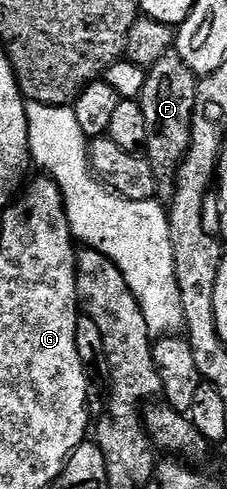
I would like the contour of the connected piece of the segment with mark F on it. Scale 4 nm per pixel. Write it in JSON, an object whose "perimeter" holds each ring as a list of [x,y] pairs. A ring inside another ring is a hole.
{"perimeter":[[[171,53],[160,57],[156,65],[148,68],[144,81],[144,93],[140,100],[144,109],[144,121],[148,124],[148,145],[144,158],[152,165],[152,173],[158,182],[157,198],[169,201],[174,195],[174,179],[192,141],[192,117],[196,109],[196,93],[199,76],[194,74],[182,58]]]}

